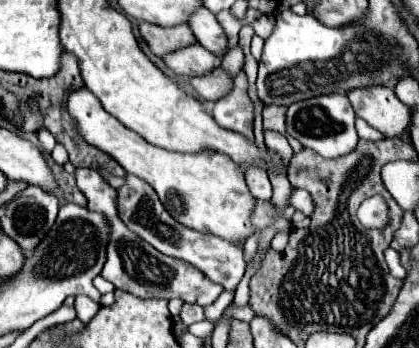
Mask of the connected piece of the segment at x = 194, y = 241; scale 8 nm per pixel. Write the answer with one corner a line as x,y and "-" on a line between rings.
127,174
125,180
127,180
125,186
121,186
117,190
119,192
117,210
119,210
119,218
123,212
123,222
127,224
127,228
131,232
141,236
145,242
155,246
159,252
193,264
209,280
219,282
225,290
237,288
237,284
243,278
245,268
247,268
247,262
243,258
243,244
231,244
229,240
223,240
219,236
211,236
209,232
195,232
193,228
187,228
187,226
175,222
175,218
165,210
165,206
157,198
155,190
151,190
151,186
147,182
143,182
141,178
131,176
131,174

